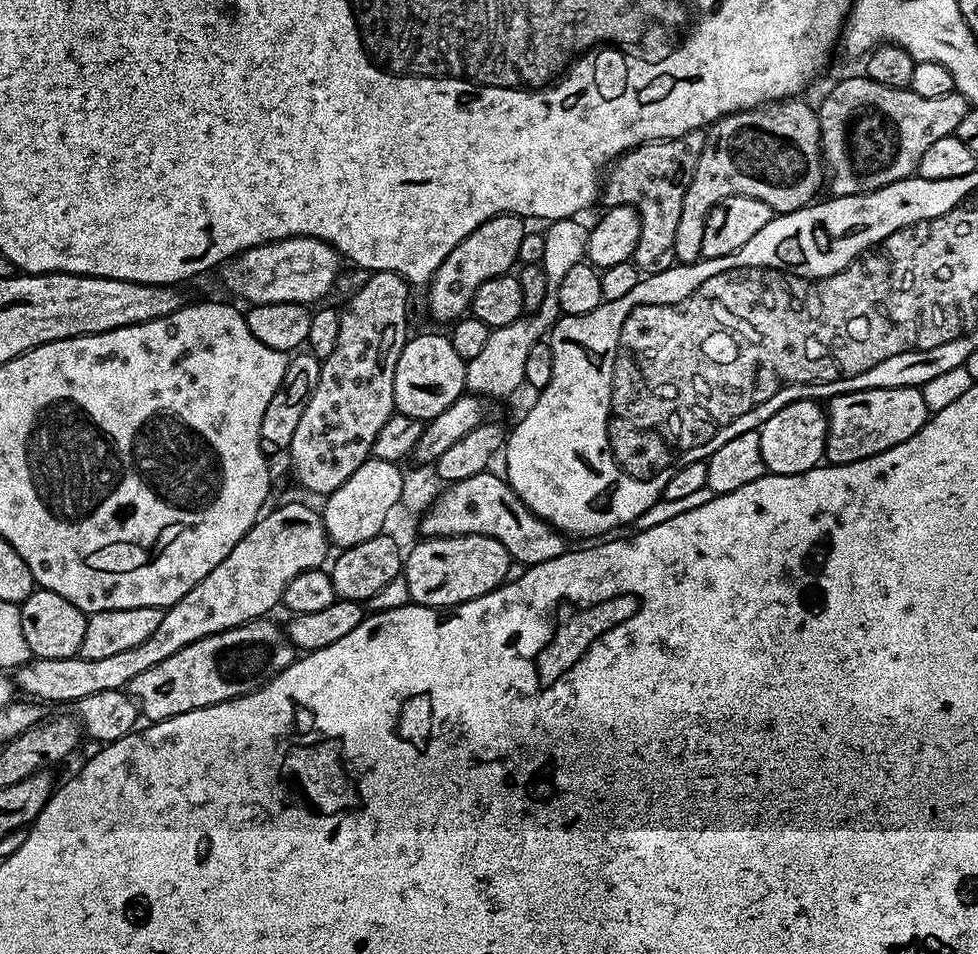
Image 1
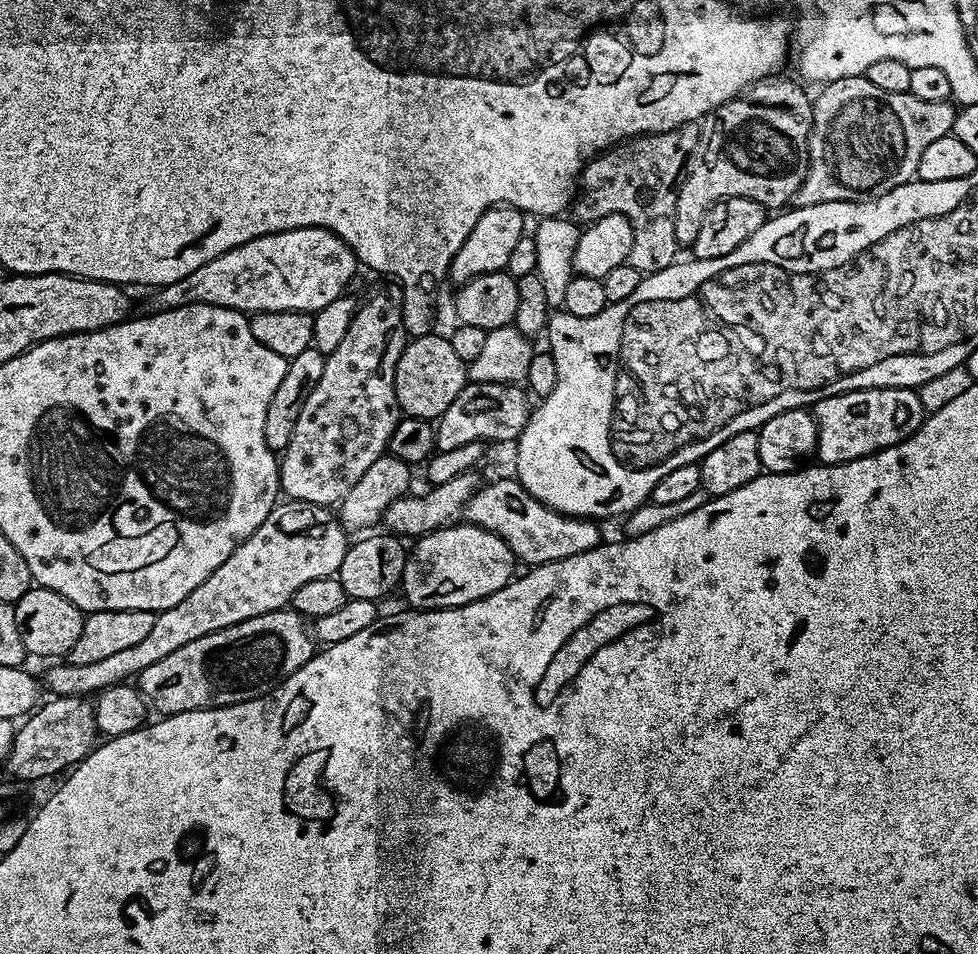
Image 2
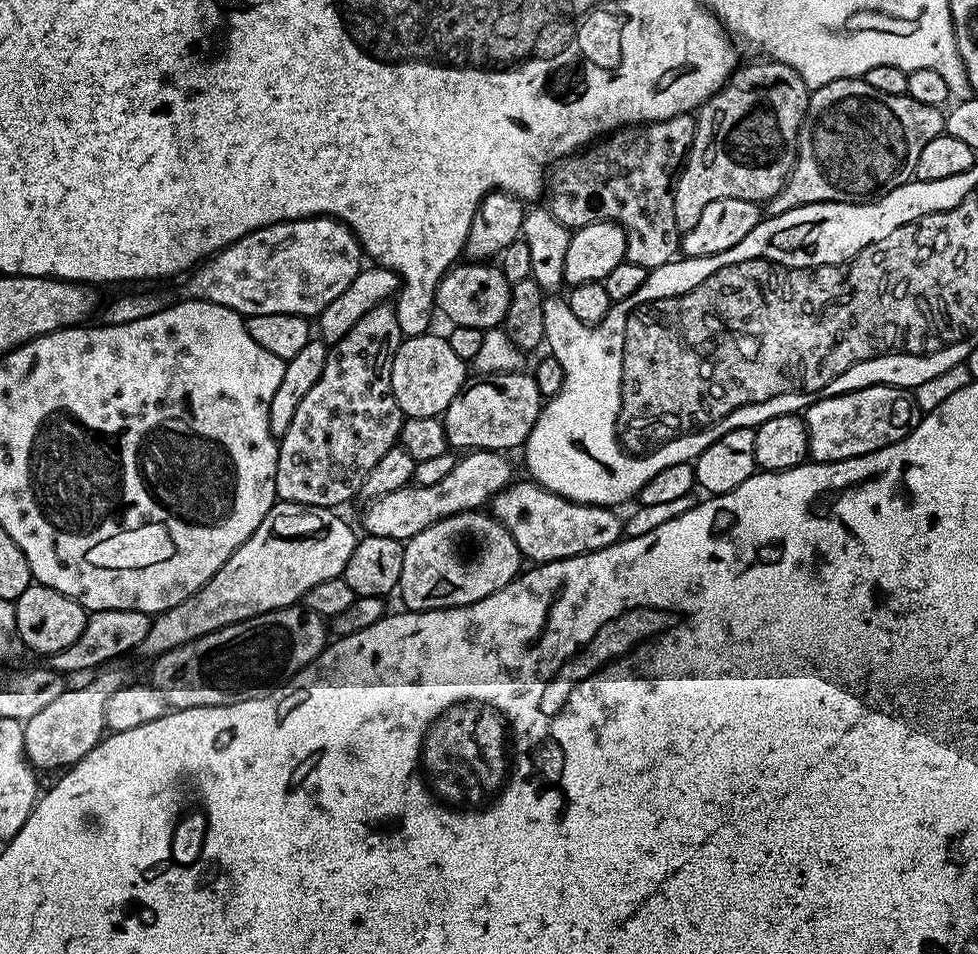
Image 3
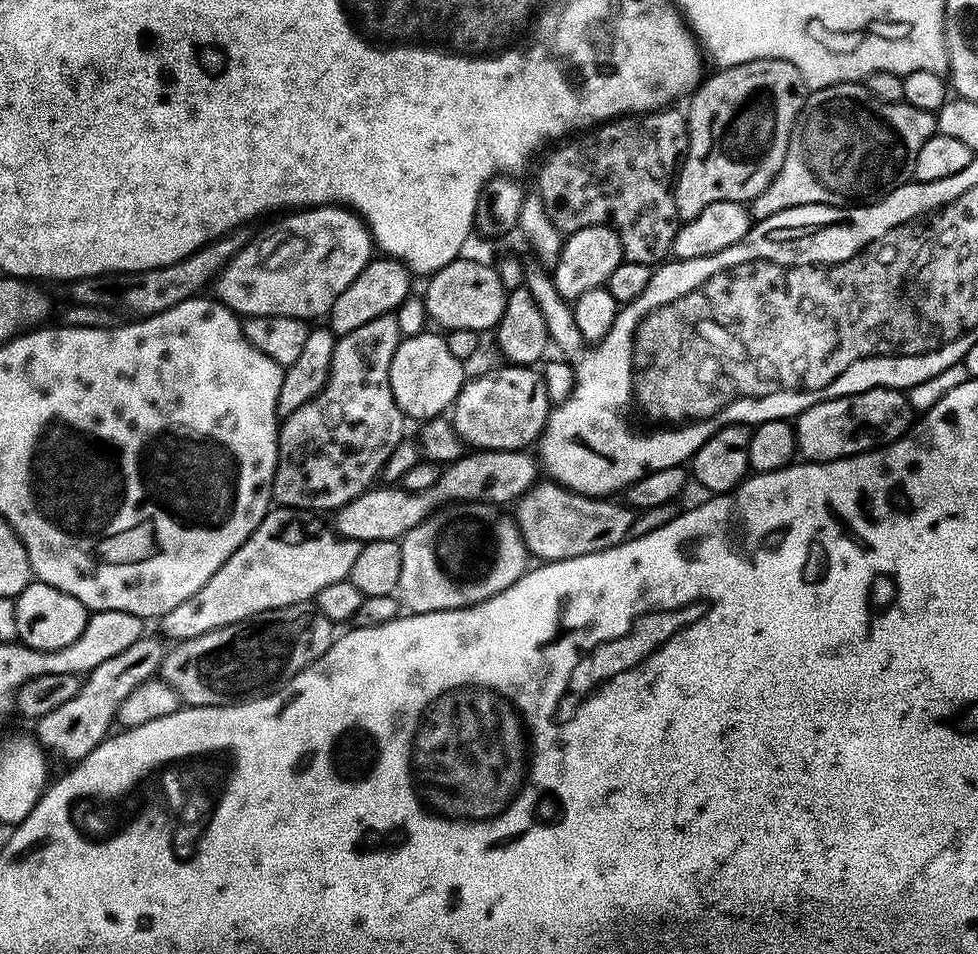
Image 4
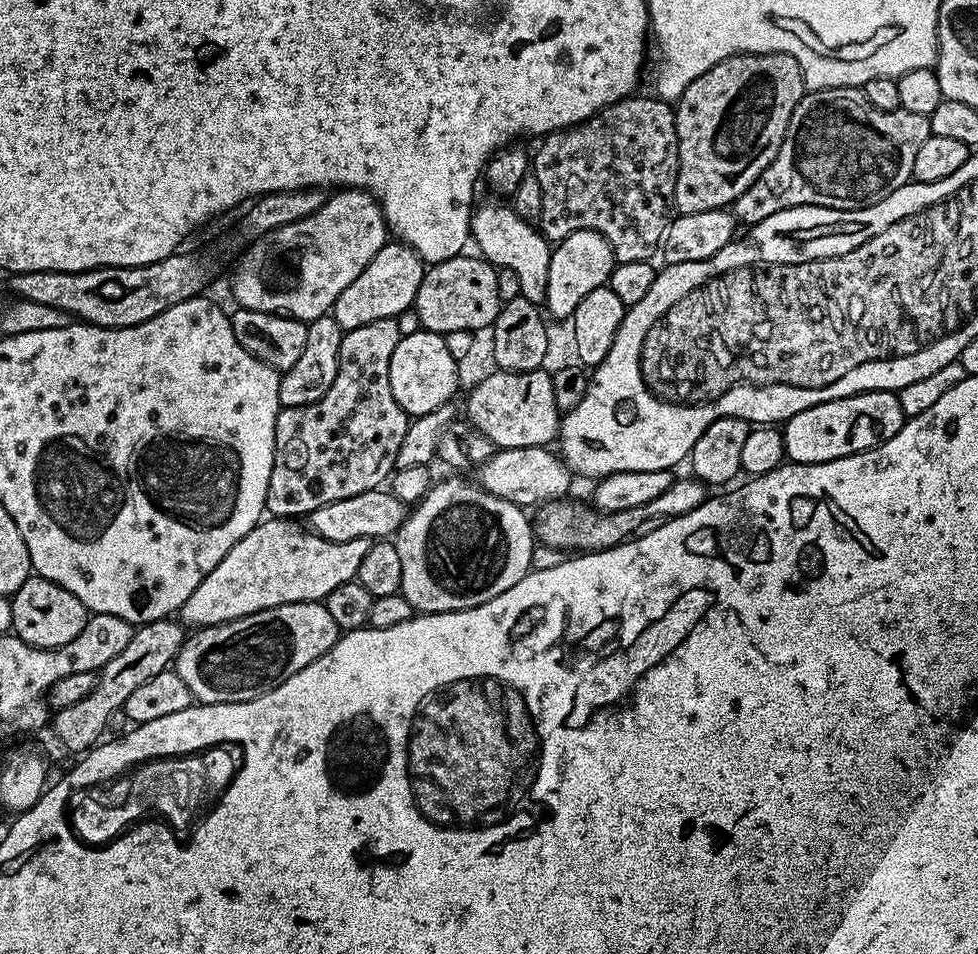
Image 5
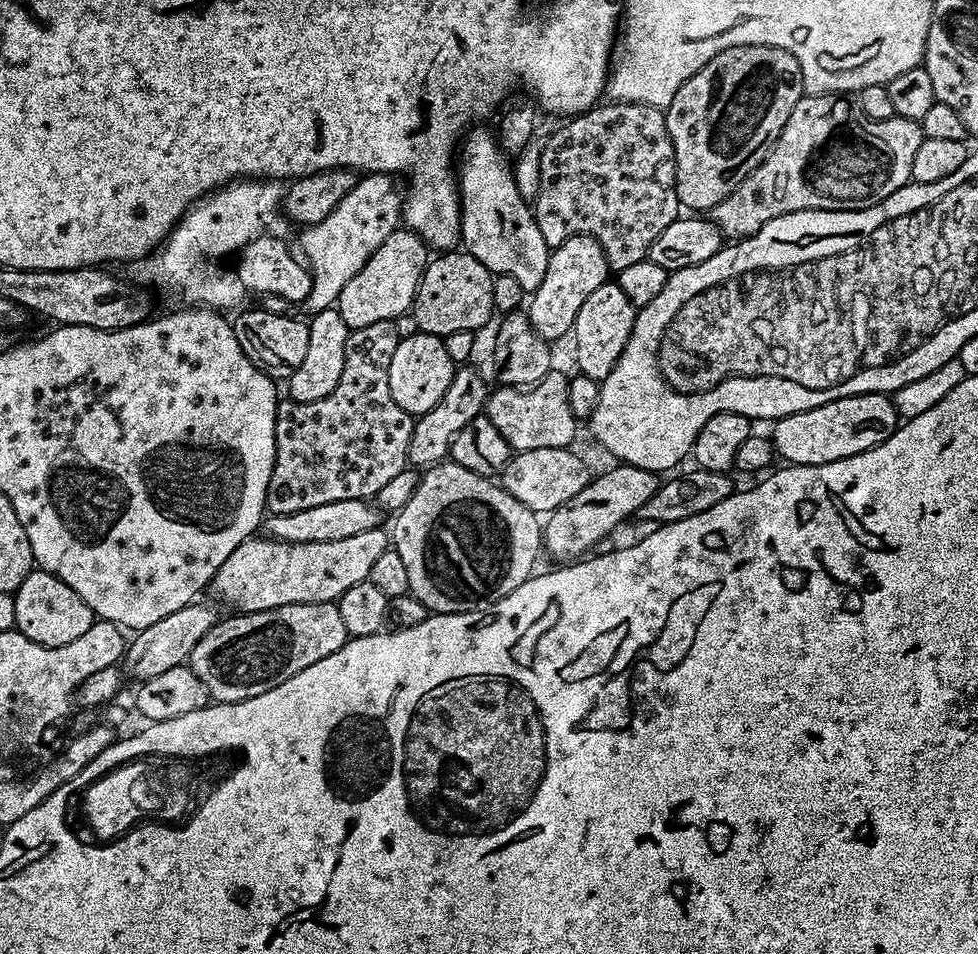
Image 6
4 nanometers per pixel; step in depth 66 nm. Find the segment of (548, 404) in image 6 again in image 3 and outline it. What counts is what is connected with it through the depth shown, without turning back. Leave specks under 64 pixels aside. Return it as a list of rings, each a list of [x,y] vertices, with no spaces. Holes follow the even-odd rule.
[[[527,371],[518,372],[489,372],[481,375],[480,380],[465,383],[460,393],[450,402],[442,417],[445,436],[453,449],[460,450],[487,450],[489,452],[503,453],[504,448],[519,449],[528,440],[530,430],[534,430],[534,422],[538,422],[538,414],[542,407],[542,397],[538,390],[535,375]]]

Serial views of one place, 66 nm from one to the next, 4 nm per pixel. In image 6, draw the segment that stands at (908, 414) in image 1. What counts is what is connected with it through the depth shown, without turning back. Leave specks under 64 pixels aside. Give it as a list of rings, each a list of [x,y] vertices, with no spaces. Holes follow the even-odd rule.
[[[863,392],[857,396],[831,400],[798,414],[783,416],[775,421],[773,428],[776,429],[770,432],[770,439],[776,445],[777,457],[789,465],[829,464],[859,452],[869,452],[895,434],[897,427],[898,417],[891,395]]]

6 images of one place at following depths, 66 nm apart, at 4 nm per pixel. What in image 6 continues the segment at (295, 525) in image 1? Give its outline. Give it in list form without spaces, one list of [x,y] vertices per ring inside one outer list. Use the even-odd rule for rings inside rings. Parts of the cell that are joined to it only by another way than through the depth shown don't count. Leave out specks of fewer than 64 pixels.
[[[383,527],[374,530],[362,530],[362,534],[354,534],[350,538],[341,538],[338,542],[286,542],[263,538],[256,540],[249,538],[243,540],[222,562],[210,585],[213,592],[224,604],[229,604],[229,609],[237,613],[261,612],[287,604],[327,604],[340,599],[350,586],[358,586],[358,582],[367,580],[371,567],[378,557],[390,546],[390,536]]]

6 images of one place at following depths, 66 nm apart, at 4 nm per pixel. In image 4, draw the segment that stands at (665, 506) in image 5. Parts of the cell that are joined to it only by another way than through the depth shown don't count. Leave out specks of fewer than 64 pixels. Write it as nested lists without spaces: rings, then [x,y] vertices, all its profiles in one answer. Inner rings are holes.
[[[544,478],[515,501],[514,519],[524,545],[537,561],[569,560],[613,548],[633,535],[637,513],[627,503],[616,502],[612,498],[584,496]]]

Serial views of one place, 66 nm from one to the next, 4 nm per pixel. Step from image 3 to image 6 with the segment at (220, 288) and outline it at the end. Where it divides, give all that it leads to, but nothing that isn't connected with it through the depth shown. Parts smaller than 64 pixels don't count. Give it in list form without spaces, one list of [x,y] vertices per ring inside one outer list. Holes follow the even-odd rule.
[[[369,172],[361,175],[356,181],[354,190],[350,190],[350,194],[346,194],[346,198],[342,198],[342,202],[338,202],[338,206],[334,206],[334,210],[330,210],[330,214],[322,218],[322,222],[307,225],[301,231],[304,232],[300,236],[300,244],[305,254],[303,257],[312,276],[310,294],[302,303],[305,309],[308,308],[309,313],[333,307],[346,282],[365,265],[374,251],[382,246],[382,242],[386,242],[386,238],[390,238],[390,234],[401,227],[404,196],[401,189],[400,192],[396,189],[396,184],[392,180],[395,179],[387,172]]]

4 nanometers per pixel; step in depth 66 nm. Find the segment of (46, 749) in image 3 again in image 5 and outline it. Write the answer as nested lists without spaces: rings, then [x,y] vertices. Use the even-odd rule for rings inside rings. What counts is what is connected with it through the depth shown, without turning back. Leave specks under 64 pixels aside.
[[[172,618],[139,625],[133,631],[126,650],[122,650],[118,658],[110,658],[110,662],[106,662],[106,666],[100,669],[94,690],[90,690],[82,702],[74,702],[74,706],[59,709],[51,717],[50,729],[56,735],[57,742],[75,754],[89,751],[105,735],[104,727],[111,722],[115,712],[119,713],[123,709],[126,698],[130,698],[138,686],[150,682],[154,674],[162,674],[173,667],[185,639],[185,625]]]

